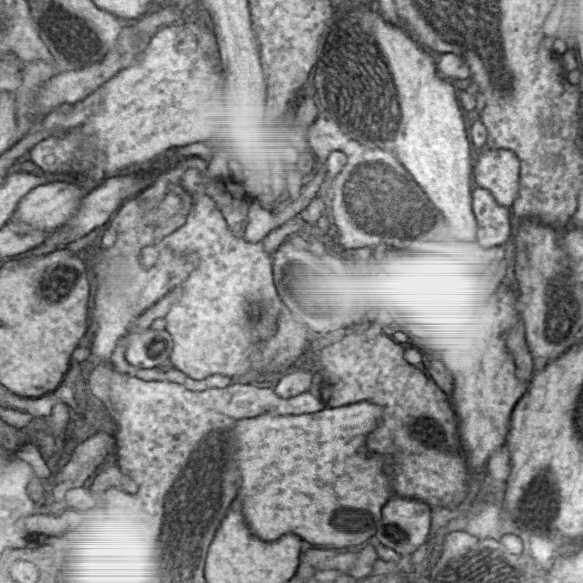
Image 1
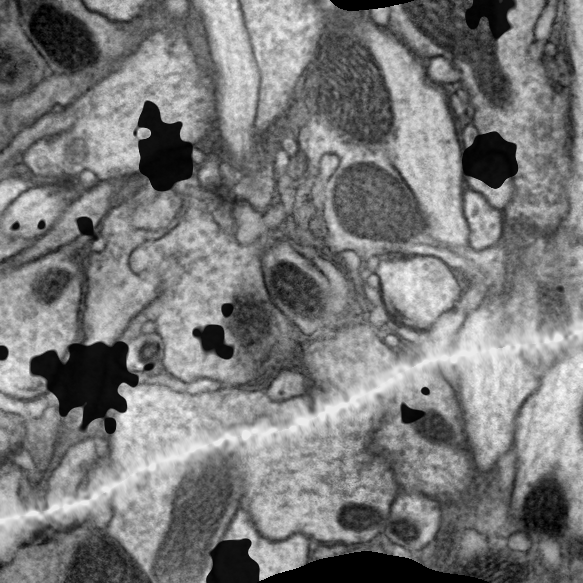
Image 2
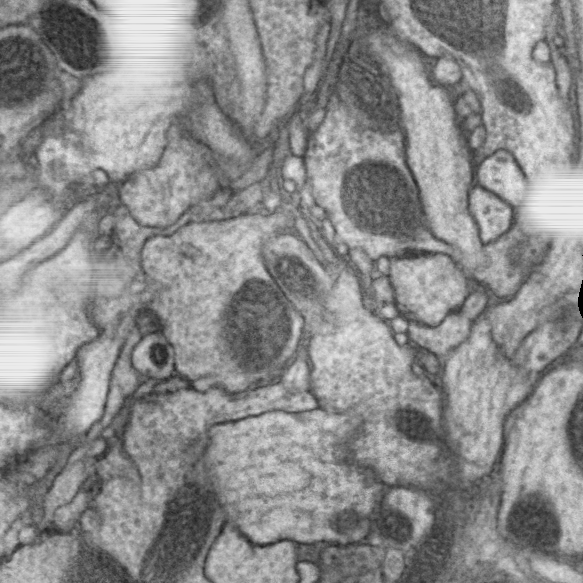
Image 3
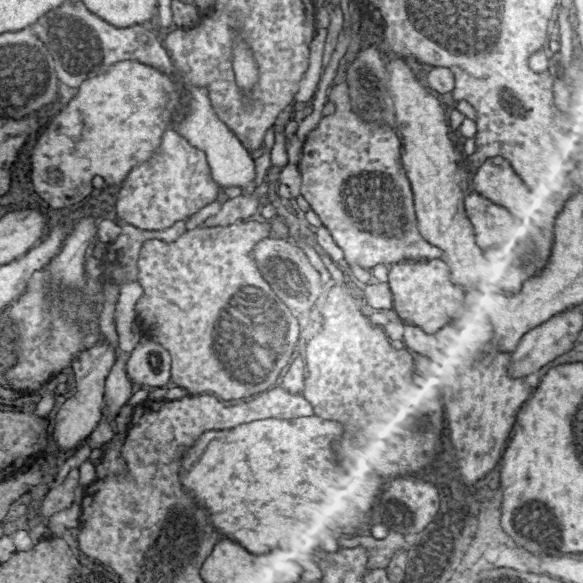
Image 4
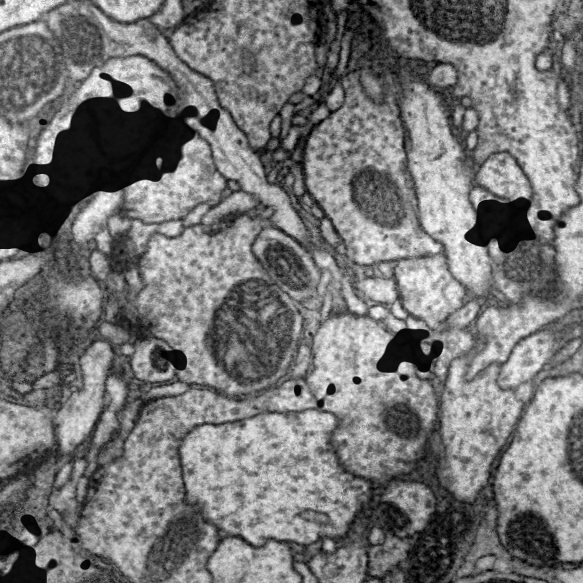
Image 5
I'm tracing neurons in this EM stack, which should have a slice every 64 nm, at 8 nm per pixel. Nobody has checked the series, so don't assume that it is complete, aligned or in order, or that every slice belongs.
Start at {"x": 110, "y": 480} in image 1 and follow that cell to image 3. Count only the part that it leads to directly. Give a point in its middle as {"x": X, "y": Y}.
{"x": 116, "y": 463}

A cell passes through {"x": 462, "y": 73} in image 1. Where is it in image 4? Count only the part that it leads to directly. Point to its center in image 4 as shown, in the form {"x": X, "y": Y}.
{"x": 442, "y": 80}

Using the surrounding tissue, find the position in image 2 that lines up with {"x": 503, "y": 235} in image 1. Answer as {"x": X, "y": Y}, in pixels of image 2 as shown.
{"x": 494, "y": 238}

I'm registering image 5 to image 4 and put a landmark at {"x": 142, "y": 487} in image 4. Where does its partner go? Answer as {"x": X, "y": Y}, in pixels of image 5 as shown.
{"x": 146, "y": 481}

